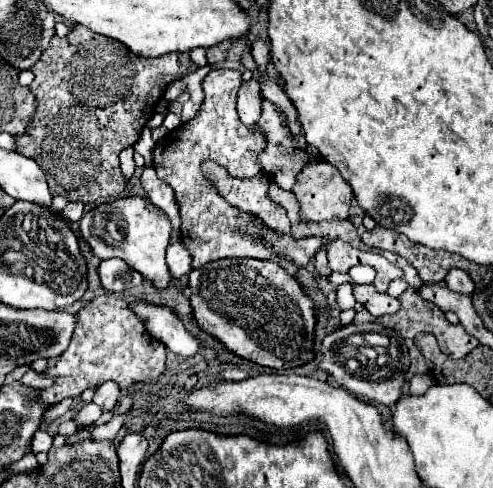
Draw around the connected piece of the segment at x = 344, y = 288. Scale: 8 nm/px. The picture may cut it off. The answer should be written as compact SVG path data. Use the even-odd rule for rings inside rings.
M344 282L338 292L336 292L336 302L340 306L340 310L346 310L346 308L354 308L356 304L356 298L354 298L354 292L352 292L352 286L348 282Z

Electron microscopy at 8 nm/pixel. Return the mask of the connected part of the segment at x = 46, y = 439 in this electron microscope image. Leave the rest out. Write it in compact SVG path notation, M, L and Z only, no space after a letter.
M40 430L40 432L36 432L34 434L34 438L32 438L32 452L48 452L50 448L52 448L52 436L46 432L46 430Z

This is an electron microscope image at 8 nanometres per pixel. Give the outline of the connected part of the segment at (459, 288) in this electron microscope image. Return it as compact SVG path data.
M460 268L450 270L450 272L446 274L444 282L446 282L446 286L448 286L450 290L454 290L454 292L468 294L468 296L474 292L474 282L472 282L472 278L470 278L464 270L460 270Z

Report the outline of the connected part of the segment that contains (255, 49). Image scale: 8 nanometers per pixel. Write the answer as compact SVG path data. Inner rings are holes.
M262 40L254 42L254 46L252 46L252 56L254 56L256 64L258 64L258 70L264 72L266 64L268 64L268 60L270 60L270 46L268 46L266 42L262 42Z

